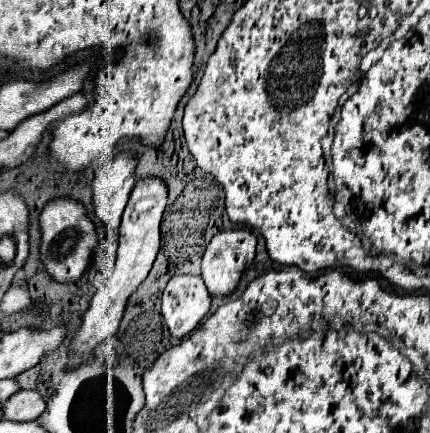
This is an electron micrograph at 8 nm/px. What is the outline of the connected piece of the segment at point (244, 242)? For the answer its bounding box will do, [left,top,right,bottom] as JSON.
[202,228,256,298]

